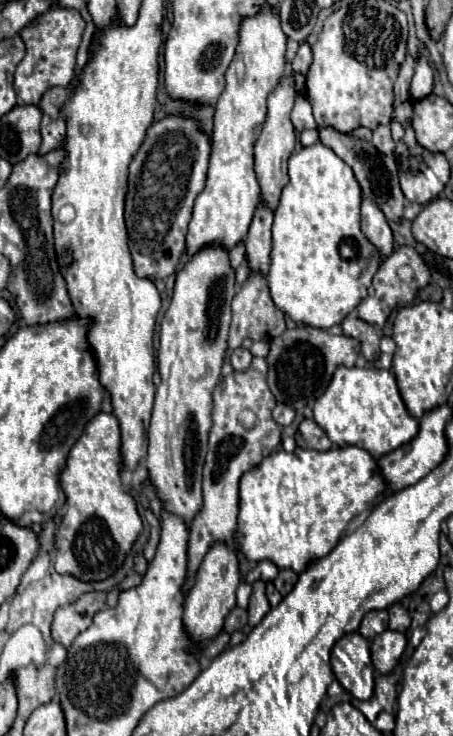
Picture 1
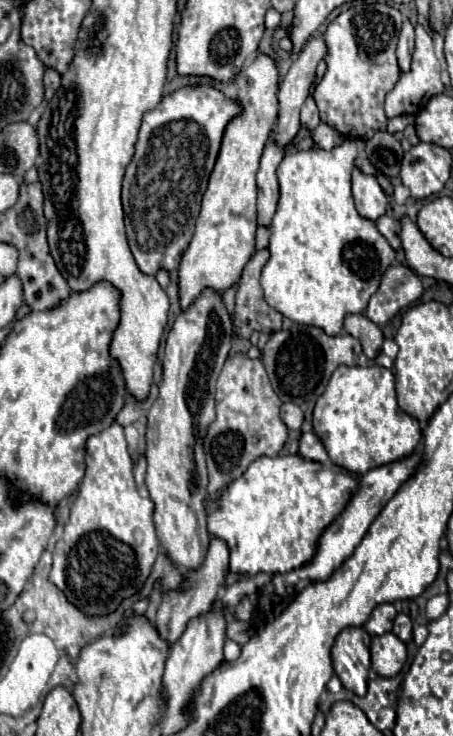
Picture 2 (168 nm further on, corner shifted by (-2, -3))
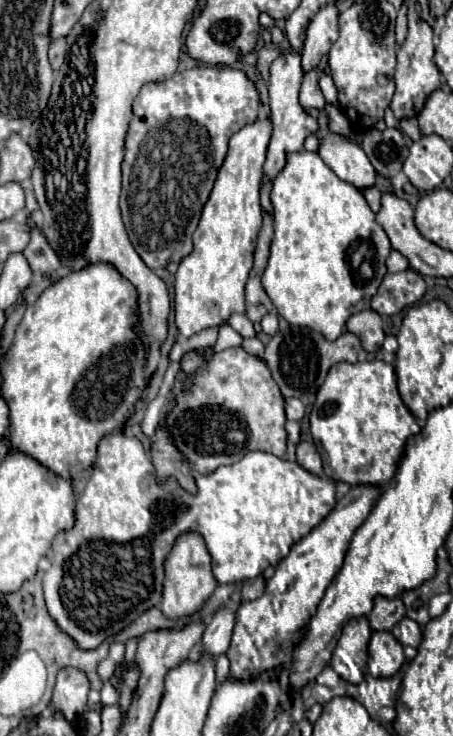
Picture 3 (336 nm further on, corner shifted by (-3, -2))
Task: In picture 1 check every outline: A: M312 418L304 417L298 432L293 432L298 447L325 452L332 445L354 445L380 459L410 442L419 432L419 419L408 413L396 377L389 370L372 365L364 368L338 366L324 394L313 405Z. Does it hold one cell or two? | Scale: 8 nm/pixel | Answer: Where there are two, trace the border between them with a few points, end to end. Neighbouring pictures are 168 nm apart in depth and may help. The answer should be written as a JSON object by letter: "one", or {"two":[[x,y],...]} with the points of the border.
{"A":{"two":[[312,417],[323,431],[333,444]]}}

